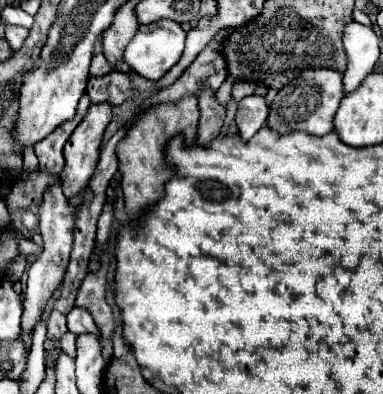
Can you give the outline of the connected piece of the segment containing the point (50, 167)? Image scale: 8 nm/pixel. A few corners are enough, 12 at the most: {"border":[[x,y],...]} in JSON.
{"border":[[85,94],[75,118],[35,144],[41,170],[59,174],[63,144],[85,116],[91,100]]}

